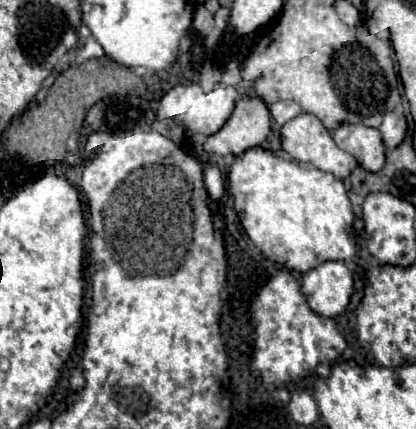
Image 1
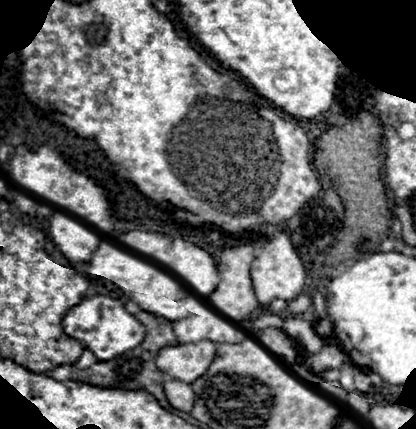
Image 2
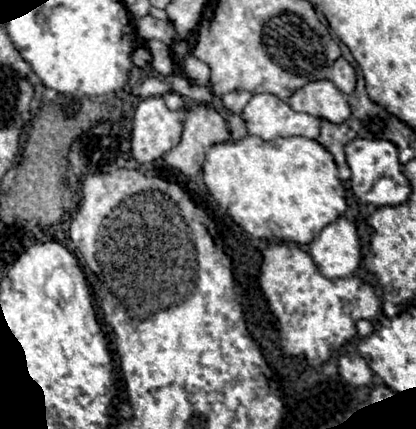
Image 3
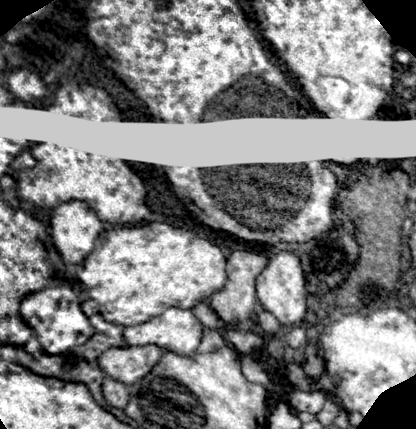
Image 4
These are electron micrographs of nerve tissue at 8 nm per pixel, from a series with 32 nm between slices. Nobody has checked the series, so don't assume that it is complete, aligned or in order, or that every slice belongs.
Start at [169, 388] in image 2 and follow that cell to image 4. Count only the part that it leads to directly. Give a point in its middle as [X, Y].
[116, 395]

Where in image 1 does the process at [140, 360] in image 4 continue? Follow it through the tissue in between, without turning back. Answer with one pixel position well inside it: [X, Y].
[365, 143]

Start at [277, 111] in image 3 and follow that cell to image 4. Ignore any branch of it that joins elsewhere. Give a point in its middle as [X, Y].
[175, 329]

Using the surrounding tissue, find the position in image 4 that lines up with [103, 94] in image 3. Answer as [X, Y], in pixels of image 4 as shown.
[341, 315]

